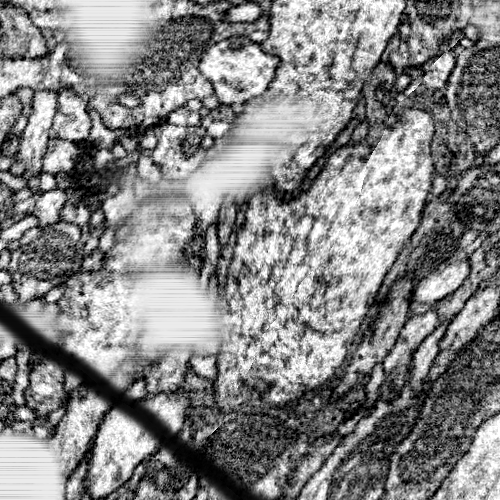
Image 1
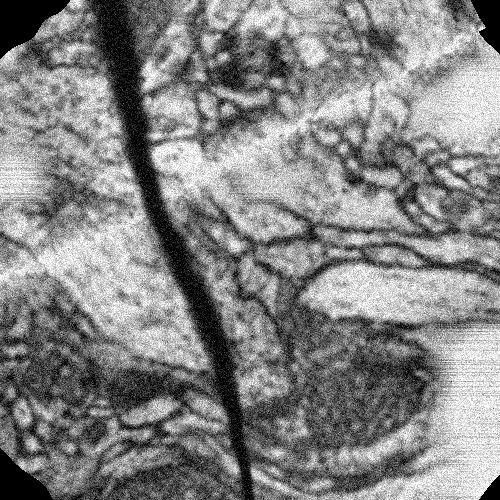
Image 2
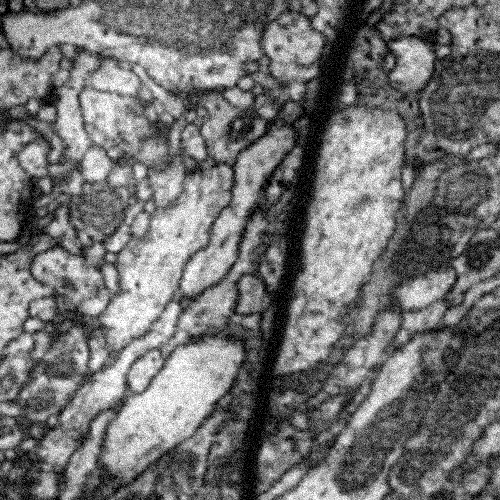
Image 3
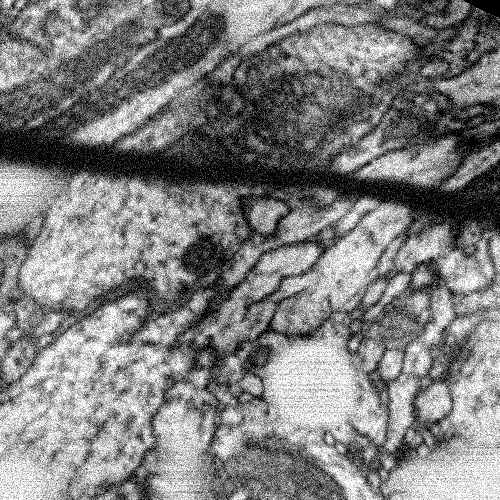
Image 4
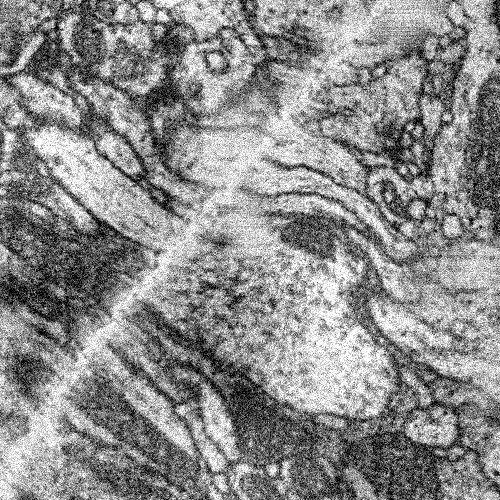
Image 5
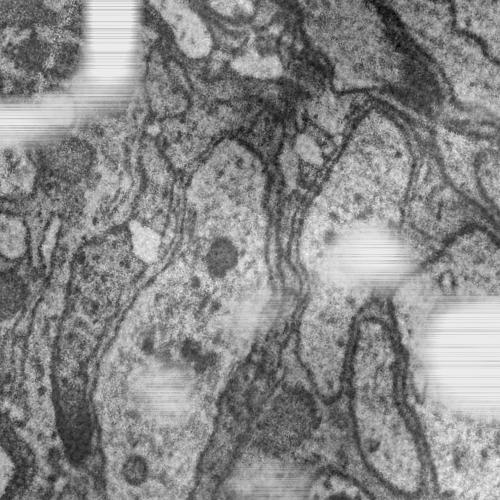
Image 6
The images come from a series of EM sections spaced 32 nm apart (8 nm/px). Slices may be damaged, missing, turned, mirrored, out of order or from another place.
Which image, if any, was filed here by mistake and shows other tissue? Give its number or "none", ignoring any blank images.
6

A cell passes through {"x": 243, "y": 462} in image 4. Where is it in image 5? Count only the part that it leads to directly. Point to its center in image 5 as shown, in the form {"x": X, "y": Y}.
{"x": 491, "y": 168}

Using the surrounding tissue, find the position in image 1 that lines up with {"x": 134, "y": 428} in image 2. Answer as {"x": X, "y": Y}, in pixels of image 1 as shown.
{"x": 461, "y": 284}

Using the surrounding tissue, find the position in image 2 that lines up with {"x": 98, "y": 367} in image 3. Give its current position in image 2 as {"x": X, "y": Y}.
{"x": 427, "y": 227}

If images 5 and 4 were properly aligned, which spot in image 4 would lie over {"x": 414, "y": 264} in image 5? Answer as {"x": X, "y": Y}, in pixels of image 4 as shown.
{"x": 202, "y": 357}

